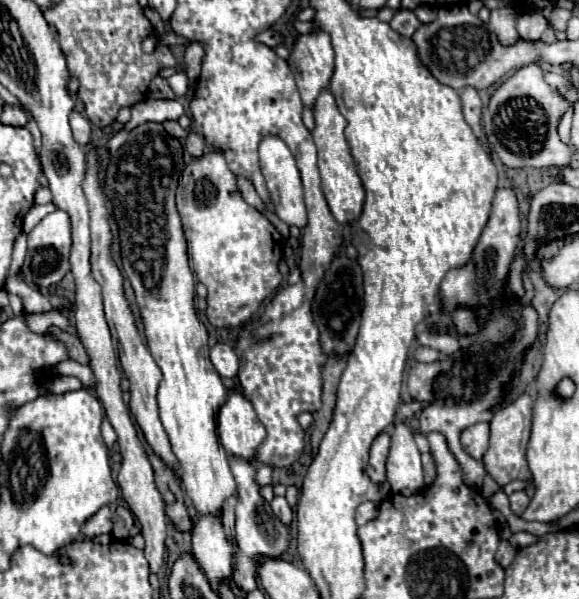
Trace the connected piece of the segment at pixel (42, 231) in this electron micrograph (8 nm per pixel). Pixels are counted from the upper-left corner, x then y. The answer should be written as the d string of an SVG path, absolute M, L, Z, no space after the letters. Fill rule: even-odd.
M56 209L28 233L28 253L22 265L22 277L26 279L26 283L32 283L36 287L50 287L60 283L70 271L70 245L70 217L64 211Z

